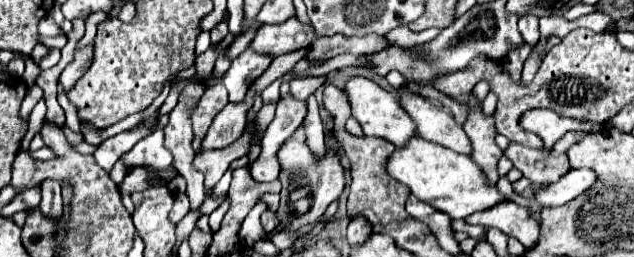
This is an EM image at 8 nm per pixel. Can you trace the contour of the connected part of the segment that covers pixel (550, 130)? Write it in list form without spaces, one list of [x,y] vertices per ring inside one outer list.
[[[527,111],[521,117],[521,125],[523,125],[523,129],[527,129],[531,133],[537,133],[545,141],[545,147],[553,147],[555,141],[559,141],[567,131],[587,131],[589,133],[589,131],[599,131],[603,127],[601,123],[593,123],[593,121],[561,117],[561,115],[555,115],[555,111]]]

